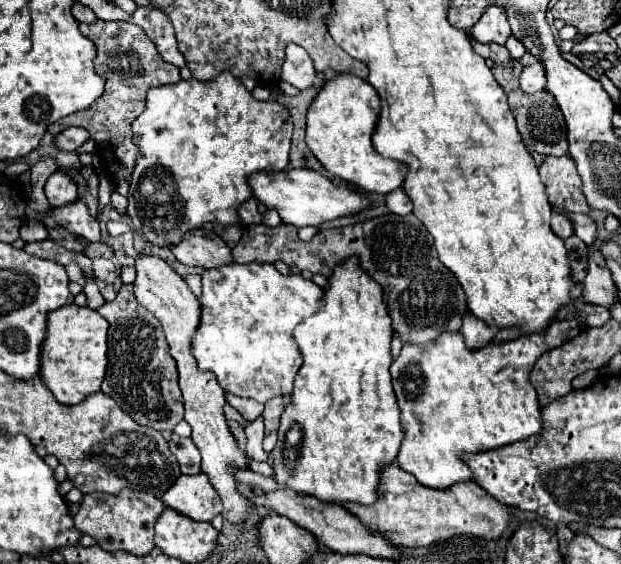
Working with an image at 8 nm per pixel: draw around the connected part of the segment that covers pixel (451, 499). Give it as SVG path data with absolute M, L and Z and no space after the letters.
M397 464L385 466L379 484L379 498L371 506L363 504L345 504L351 514L369 526L371 530L385 532L399 546L431 546L435 542L449 540L453 536L473 536L481 540L499 540L513 512L509 506L495 500L489 492L485 492L477 482L461 482L449 488L447 492L437 492L433 488L425 488L413 480L409 472L399 468Z

